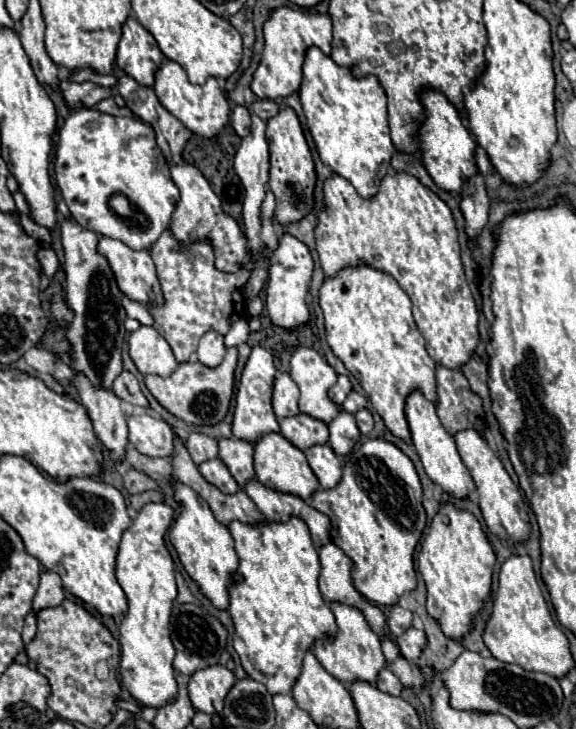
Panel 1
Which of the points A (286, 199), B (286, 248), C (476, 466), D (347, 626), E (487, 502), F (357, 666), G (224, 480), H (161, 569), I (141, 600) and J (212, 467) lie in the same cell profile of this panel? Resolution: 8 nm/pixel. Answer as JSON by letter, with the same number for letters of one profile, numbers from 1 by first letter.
{"A":1,"B":2,"C":3,"D":4,"E":3,"F":4,"G":5,"H":6,"I":6,"J":5}

